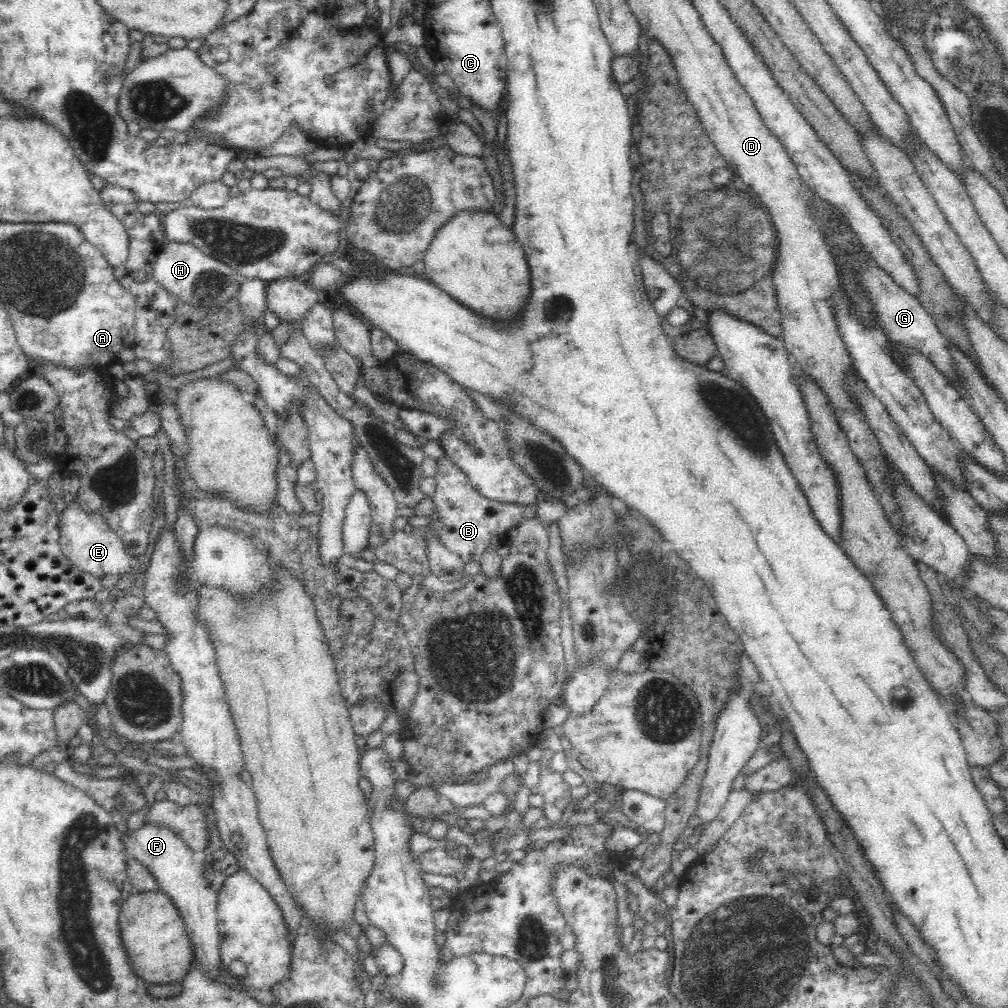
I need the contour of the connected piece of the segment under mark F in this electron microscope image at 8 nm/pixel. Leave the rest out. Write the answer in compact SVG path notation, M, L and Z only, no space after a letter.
M148 819L138 829L132 830L127 827L127 831L120 833L119 837L123 844L124 856L133 858L144 866L152 878L155 878L155 891L165 894L174 904L174 909L184 922L184 931L193 946L195 959L201 963L211 978L222 981L218 974L221 957L216 913L217 892L210 887L210 881L204 875L204 862L193 861L195 852L186 845L180 835L174 833L174 829L152 823Z

